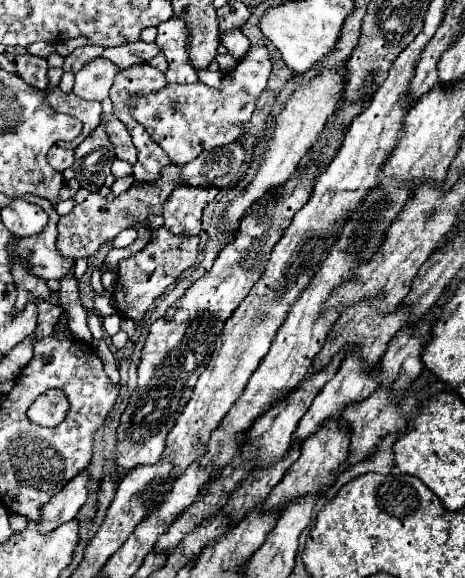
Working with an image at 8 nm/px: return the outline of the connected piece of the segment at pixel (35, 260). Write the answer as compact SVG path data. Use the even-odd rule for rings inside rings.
M26 195L26 201L40 205L50 219L48 219L48 225L42 229L42 233L18 238L16 256L28 261L30 273L33 275L42 277L46 281L60 280L64 275L72 273L72 265L74 265L74 259L60 255L60 251L56 249L56 235L58 235L56 223L60 215L56 213L54 205L48 203L46 199Z

